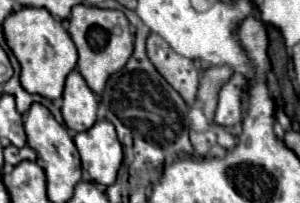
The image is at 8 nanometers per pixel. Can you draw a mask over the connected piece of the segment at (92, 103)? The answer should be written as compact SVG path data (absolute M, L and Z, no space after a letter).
M72 70L66 78L66 88L62 96L62 116L64 124L74 132L84 132L92 128L98 118L98 100L88 88L80 72Z

